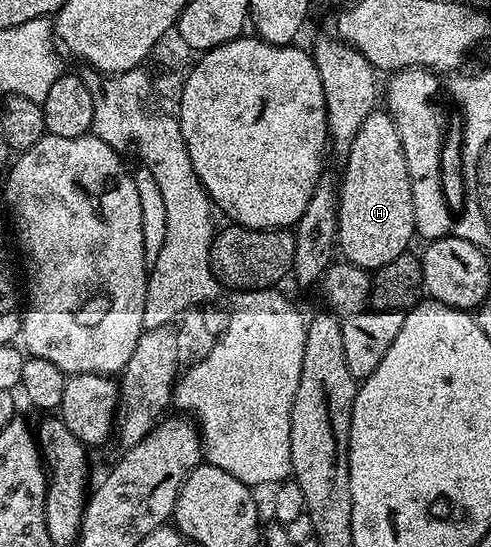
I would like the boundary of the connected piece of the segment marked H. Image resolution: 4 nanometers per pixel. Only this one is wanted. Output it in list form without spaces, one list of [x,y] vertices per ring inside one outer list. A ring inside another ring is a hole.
[[[374,111],[370,115],[366,115],[366,123],[362,123],[362,127],[358,127],[358,135],[354,135],[354,143],[350,147],[344,165],[344,182],[341,180],[338,185],[338,208],[336,211],[336,240],[338,249],[343,260],[349,261],[351,265],[357,265],[369,271],[375,271],[384,264],[390,263],[392,259],[397,259],[403,253],[409,252],[411,241],[414,241],[416,228],[414,227],[414,199],[410,199],[410,175],[406,171],[406,155],[402,155],[402,139],[398,135],[398,131],[392,122],[392,116],[386,111]]]

